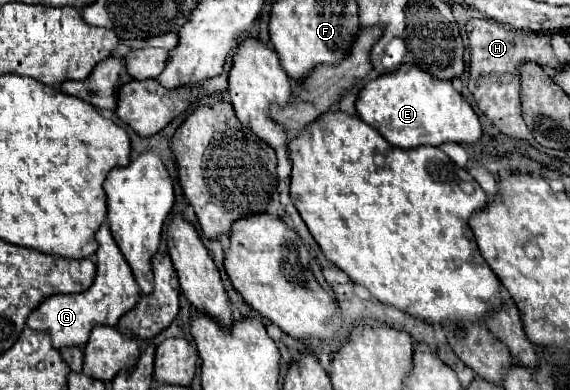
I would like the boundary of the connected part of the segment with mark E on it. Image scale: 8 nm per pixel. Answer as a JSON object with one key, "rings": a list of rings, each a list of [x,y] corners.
{"rings":[[[403,64],[397,72],[391,72],[391,74],[385,74],[385,76],[379,76],[379,78],[367,82],[361,88],[361,92],[357,94],[355,106],[357,106],[357,116],[365,124],[375,128],[389,144],[403,148],[403,150],[411,150],[411,148],[419,148],[419,146],[441,146],[447,142],[475,144],[481,138],[481,124],[479,124],[477,114],[461,98],[461,94],[455,92],[451,82],[437,80],[435,76],[429,76],[427,72],[421,72],[419,68],[409,68],[407,64]]]}

